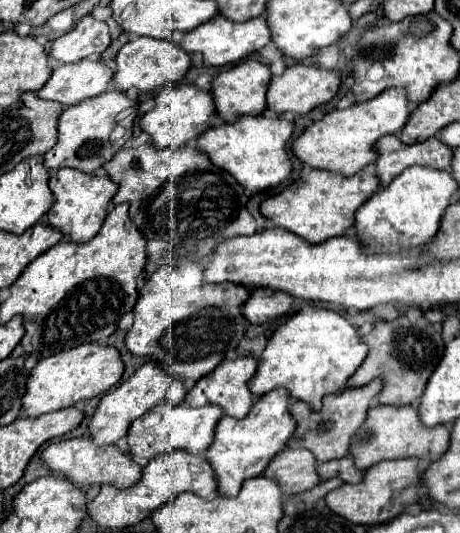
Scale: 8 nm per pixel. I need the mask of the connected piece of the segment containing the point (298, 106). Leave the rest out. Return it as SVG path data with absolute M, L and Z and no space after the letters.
M295 64L287 68L281 76L271 78L271 86L267 92L267 108L275 110L277 114L283 112L297 112L307 114L317 106L323 106L333 100L333 96L339 92L341 86L341 74L335 70L323 70L313 64Z

